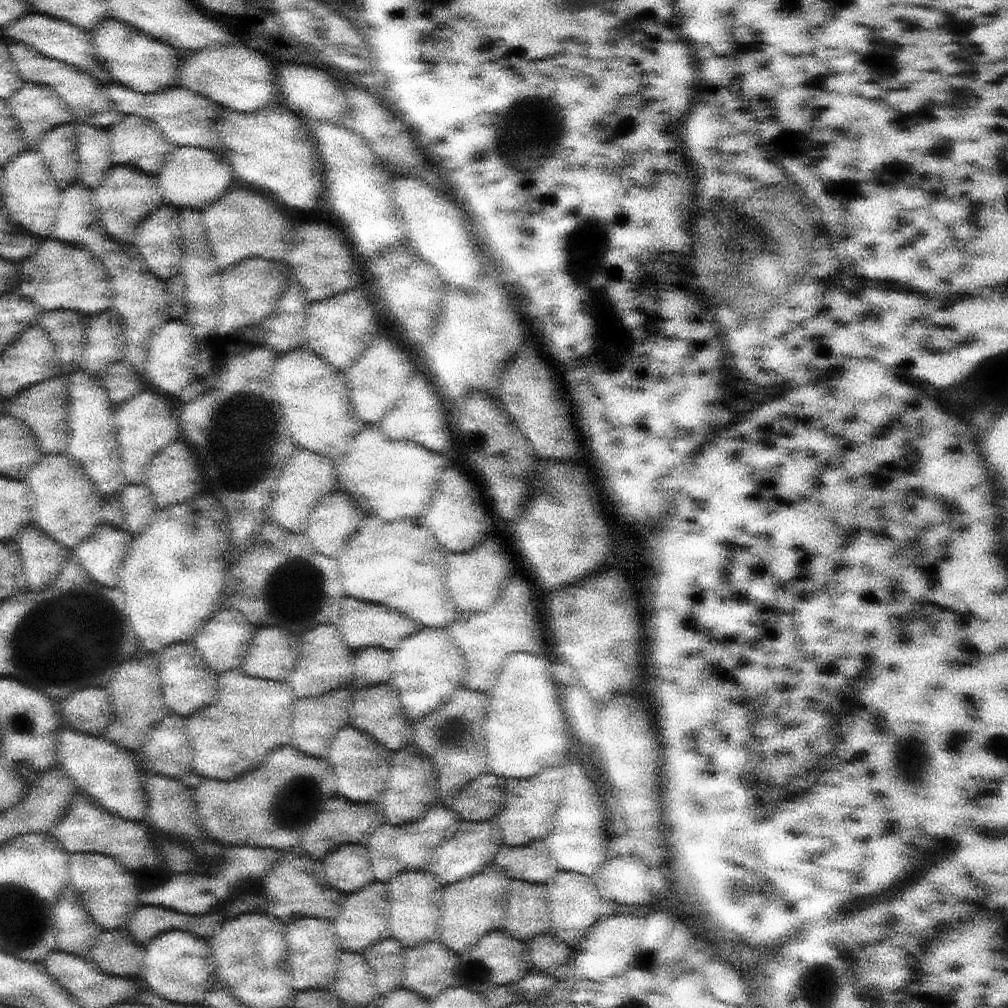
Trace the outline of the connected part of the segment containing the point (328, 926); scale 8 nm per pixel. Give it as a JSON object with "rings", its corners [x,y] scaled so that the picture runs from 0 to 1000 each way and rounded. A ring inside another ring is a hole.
{"rings":[[[300,910],[287,916],[288,956],[292,956],[292,980],[297,983],[323,979],[341,939],[335,935],[331,916],[325,912]],[[339,942],[339,944],[338,944]],[[336,943],[336,944],[335,944]],[[335,947],[335,948],[334,948]]]}

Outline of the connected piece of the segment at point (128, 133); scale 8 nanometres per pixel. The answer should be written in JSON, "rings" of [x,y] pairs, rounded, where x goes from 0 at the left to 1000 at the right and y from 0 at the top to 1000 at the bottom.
{"rings":[[[125,114],[116,126],[107,127],[107,137],[109,164],[127,163],[145,171],[145,153],[149,153],[153,159],[149,161],[149,173],[157,173],[161,155],[173,146],[152,119],[137,114]]]}

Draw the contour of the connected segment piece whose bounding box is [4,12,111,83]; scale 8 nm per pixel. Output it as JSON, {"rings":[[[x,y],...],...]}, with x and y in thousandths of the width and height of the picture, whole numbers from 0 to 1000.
{"rings":[[[33,12],[22,16],[22,20],[14,20],[14,24],[8,30],[4,28],[4,34],[8,38],[12,38],[14,42],[22,42],[22,44],[37,48],[37,51],[42,53],[42,56],[67,62],[67,63],[73,64],[75,67],[91,72],[102,82],[107,82],[110,79],[107,70],[100,64],[99,60],[92,57],[92,50],[95,47],[90,40],[89,32],[73,26],[63,19],[58,20],[47,14]]]}

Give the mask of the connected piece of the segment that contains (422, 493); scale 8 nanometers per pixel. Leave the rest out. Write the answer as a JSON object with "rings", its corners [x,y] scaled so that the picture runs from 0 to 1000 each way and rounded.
{"rings":[[[365,423],[359,425],[359,429],[355,429],[355,435],[351,437],[351,444],[347,444],[347,448],[343,448],[343,454],[337,458],[337,462],[332,466],[335,467],[335,486],[346,488],[347,493],[358,502],[361,508],[377,512],[381,518],[393,518],[393,516],[403,516],[403,514],[417,514],[425,508],[427,504],[427,496],[431,496],[431,488],[435,488],[437,482],[437,472],[440,466],[448,464],[450,458],[435,448],[423,446],[417,440],[411,440],[407,437],[383,437],[379,433],[375,433],[375,423]]]}

